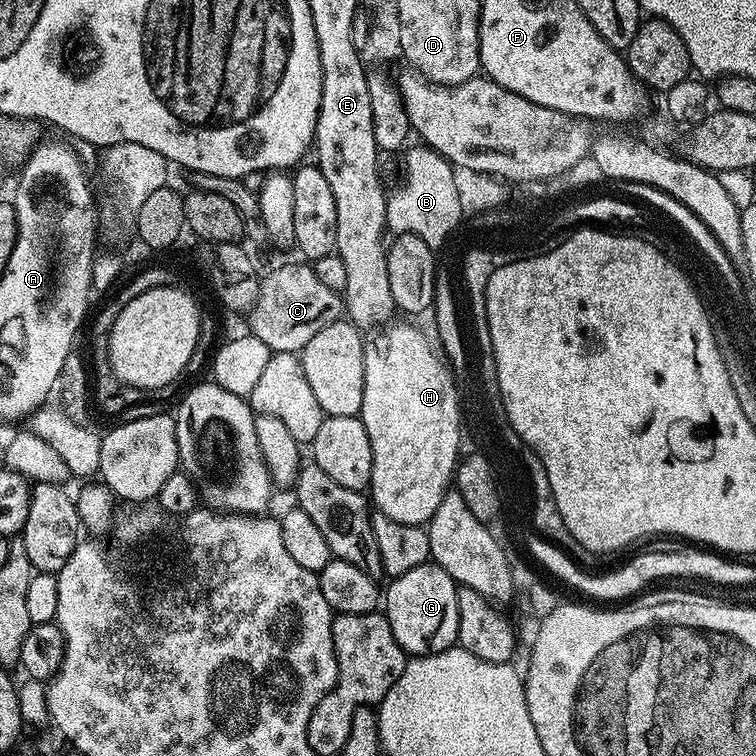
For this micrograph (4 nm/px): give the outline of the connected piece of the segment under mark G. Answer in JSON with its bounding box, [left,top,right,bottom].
[382,562,458,656]

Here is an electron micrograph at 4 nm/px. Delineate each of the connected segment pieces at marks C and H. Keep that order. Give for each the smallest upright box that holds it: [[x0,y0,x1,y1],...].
[[251,263,346,352],[360,323,462,525]]

